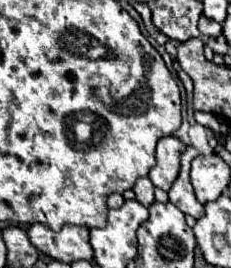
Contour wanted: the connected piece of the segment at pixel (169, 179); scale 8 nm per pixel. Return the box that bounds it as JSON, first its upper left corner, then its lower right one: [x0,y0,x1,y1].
[148,137,186,191]

